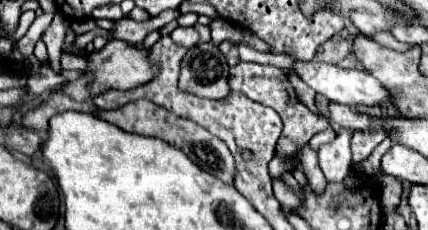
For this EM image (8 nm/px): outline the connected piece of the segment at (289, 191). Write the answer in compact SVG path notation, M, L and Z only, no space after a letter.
M276 177L276 179L272 181L272 185L274 185L274 195L276 195L276 199L280 201L280 205L282 205L286 211L292 211L294 207L300 205L300 199L296 197L294 189L288 187L288 185L282 181L282 177Z

